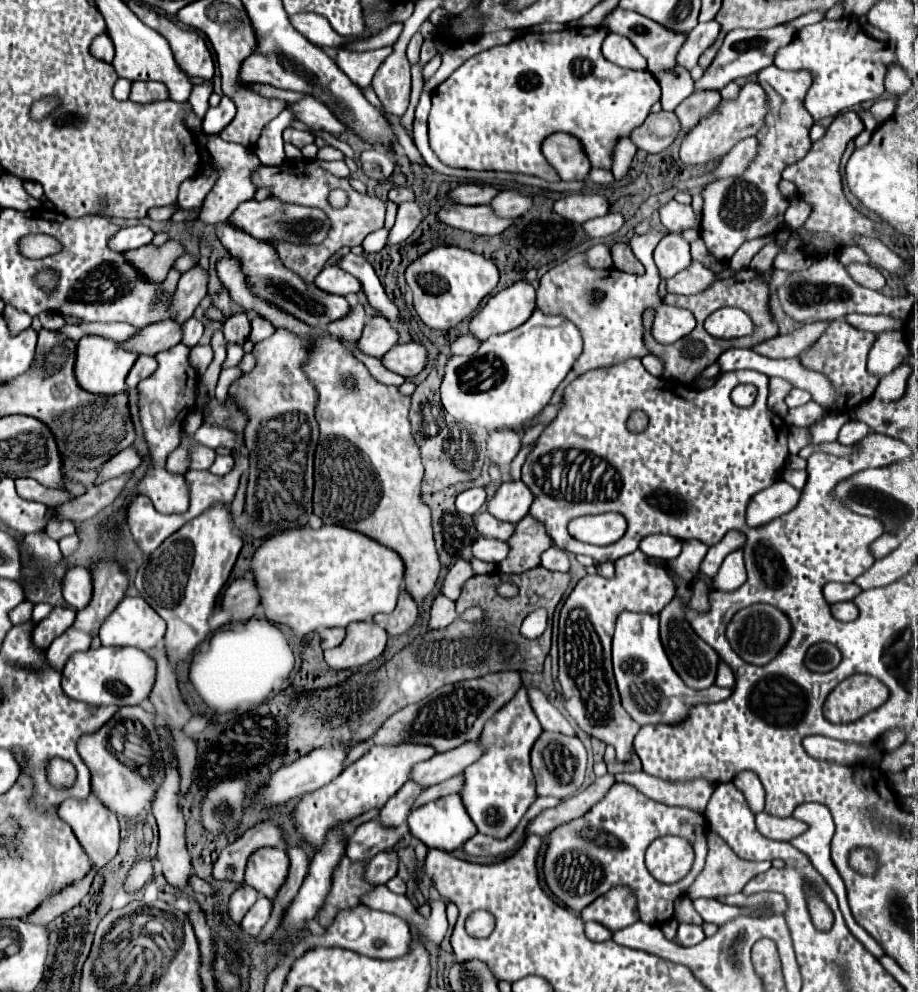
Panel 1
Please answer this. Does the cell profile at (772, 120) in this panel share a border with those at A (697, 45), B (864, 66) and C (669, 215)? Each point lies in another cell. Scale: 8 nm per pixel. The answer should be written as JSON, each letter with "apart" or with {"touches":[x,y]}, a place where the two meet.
{"A":"apart","B":{"touches":[809,88]},"C":{"touches":[700,222]}}

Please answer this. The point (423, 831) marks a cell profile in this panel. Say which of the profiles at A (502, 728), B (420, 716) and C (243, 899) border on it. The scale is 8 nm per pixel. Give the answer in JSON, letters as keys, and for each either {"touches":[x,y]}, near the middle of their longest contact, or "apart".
{"A":{"touches":[467,812]},"B":"apart","C":"apart"}

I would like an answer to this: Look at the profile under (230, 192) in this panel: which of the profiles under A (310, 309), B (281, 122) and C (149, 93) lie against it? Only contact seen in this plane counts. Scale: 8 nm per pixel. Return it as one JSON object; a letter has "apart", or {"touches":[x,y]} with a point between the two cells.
{"A":{"touches":[220,220]},"B":{"touches":[258,157]},"C":"apart"}

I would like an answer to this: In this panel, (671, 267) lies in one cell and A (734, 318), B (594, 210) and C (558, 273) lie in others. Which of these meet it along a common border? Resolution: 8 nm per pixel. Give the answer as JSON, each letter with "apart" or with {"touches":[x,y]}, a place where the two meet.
{"A":"apart","B":"apart","C":{"touches":[653,256]}}

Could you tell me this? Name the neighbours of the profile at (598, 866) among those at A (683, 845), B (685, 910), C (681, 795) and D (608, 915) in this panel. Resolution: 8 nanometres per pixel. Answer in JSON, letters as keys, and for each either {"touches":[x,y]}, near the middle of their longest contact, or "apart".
{"A":{"touches":[656,839]},"B":{"touches":[675,904]},"C":{"touches":[657,800]},"D":{"touches":[609,890]}}

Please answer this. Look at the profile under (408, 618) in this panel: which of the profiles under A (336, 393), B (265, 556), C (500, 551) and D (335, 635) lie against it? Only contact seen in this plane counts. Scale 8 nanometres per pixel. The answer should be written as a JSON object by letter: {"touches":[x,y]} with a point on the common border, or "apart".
{"A":{"touches":[411,598]},"B":{"touches":[390,611]},"C":"apart","D":"apart"}

